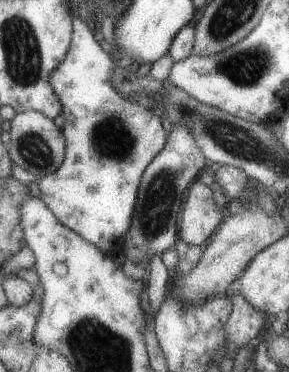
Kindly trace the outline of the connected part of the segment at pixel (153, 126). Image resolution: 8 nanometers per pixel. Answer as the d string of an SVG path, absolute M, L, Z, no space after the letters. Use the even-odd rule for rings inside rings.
M78 16L73 17L73 38L71 39L71 46L69 47L67 56L51 71L49 82L50 87L54 90L56 97L60 100L62 113L64 113L65 124L63 127L63 134L65 137L65 158L62 165L50 175L38 179L41 197L43 198L44 205L51 209L51 212L63 222L68 229L75 230L80 237L86 239L90 243L97 245L103 252L112 253L114 243L120 241L120 237L124 237L125 233L132 225L134 208L136 207L136 200L139 192L139 185L146 167L157 153L160 153L167 142L167 133L162 126L162 118L156 115L154 111L148 109L146 106L140 104L133 104L130 100L126 99L114 86L113 86L113 72L116 68L115 53L105 45L102 45L95 38L95 27L88 25L82 21Z

